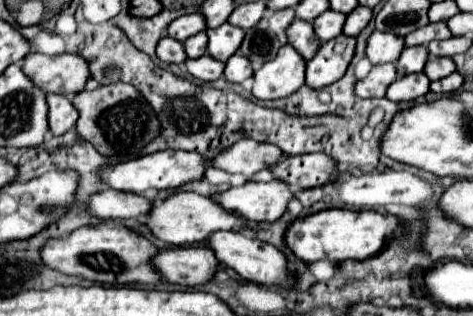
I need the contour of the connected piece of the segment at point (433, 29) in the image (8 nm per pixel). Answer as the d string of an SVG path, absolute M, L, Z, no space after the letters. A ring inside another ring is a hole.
M445 22L427 24L421 30L413 30L411 34L407 34L405 46L419 46L419 44L427 44L431 40L445 40L445 38L451 38L451 32L447 30Z

